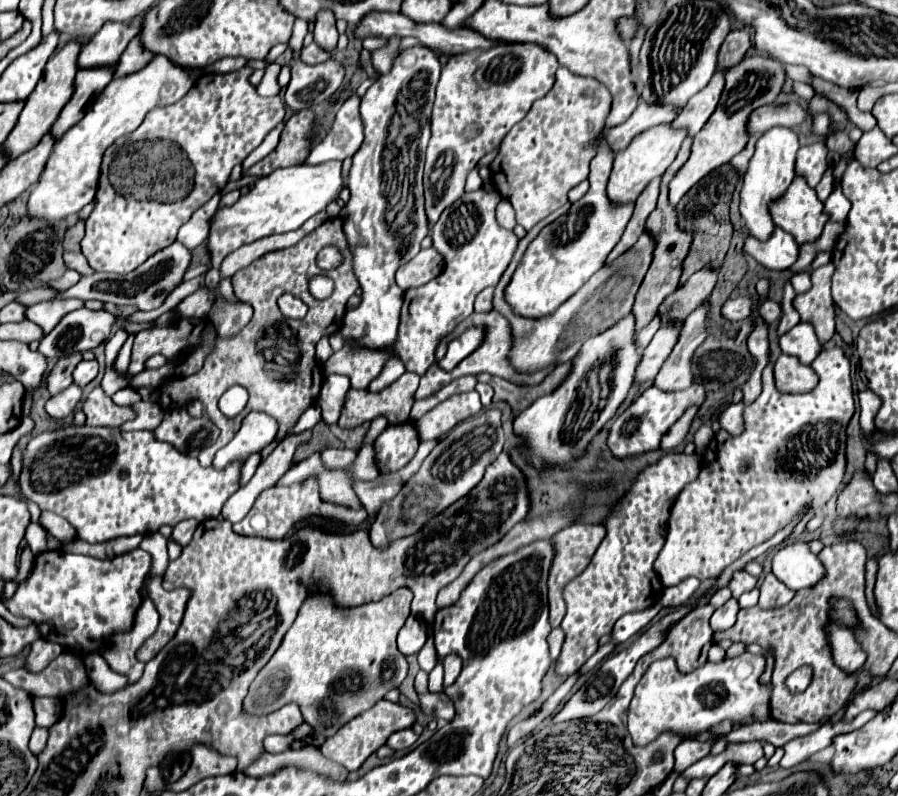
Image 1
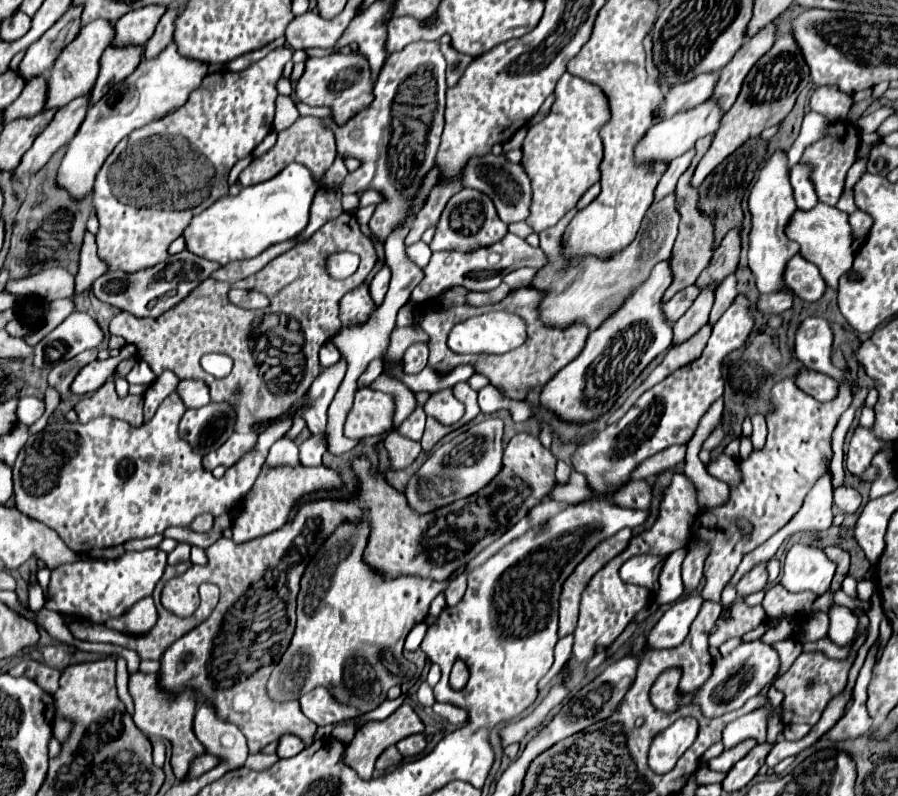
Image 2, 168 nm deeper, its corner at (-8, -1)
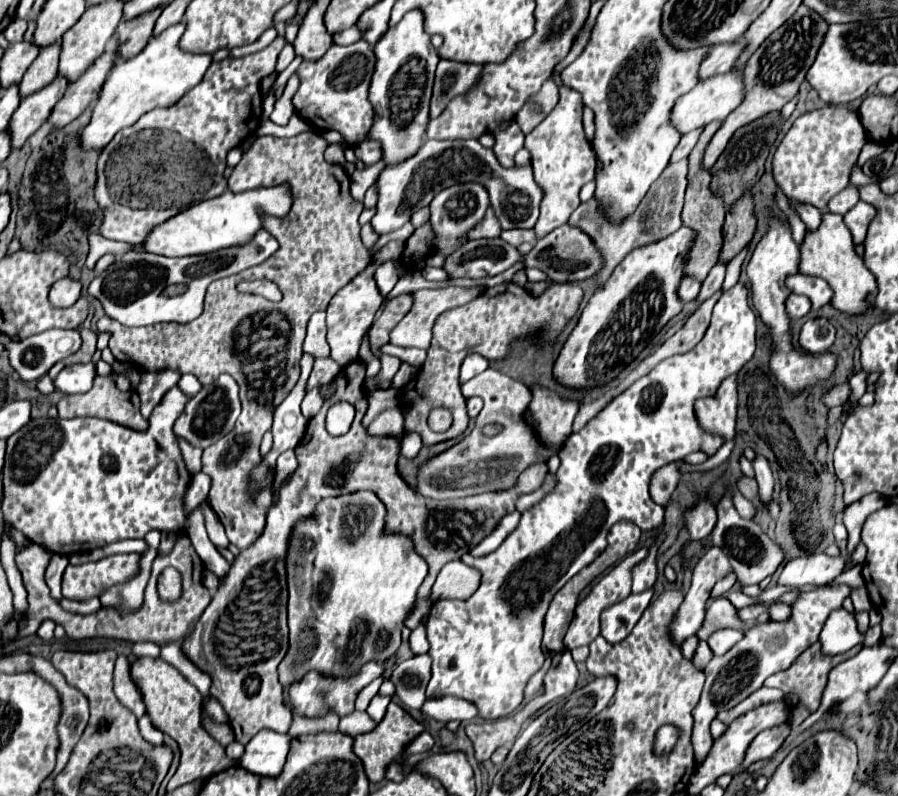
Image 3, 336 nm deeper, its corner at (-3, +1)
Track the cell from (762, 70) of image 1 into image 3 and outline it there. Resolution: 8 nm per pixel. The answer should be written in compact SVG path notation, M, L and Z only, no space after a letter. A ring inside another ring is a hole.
M801 3L799 9L795 11L795 15L791 19L787 19L777 31L773 31L759 45L759 49L749 57L749 61L745 65L745 99L737 109L733 109L733 113L723 121L719 131L713 135L713 139L705 151L705 157L703 157L705 167L715 165L715 161L723 153L725 145L729 143L731 135L739 127L743 127L771 111L781 109L789 99L793 99L797 95L799 85L803 83L809 67L813 65L813 61L817 57L817 51L819 51L819 45L821 45L825 33L827 33L827 21L823 17L819 17L819 13L811 11L807 5Z

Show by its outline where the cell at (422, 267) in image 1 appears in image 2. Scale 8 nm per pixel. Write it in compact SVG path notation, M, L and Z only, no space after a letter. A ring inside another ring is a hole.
M508 233L502 241L478 249L474 253L456 253L456 251L436 251L430 259L430 263L422 269L424 271L424 279L416 285L416 289L412 291L412 301L414 303L424 303L430 301L432 297L436 297L438 293L442 293L444 289L450 289L454 285L462 285L470 291L488 291L500 285L502 277L514 269L520 267L542 267L546 263L544 253L538 247L530 247L524 239L520 239L518 235Z

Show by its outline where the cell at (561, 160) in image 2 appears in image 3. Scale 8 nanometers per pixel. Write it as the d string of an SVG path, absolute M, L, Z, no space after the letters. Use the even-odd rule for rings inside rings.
M571 87L559 89L561 99L557 107L547 115L547 119L535 127L525 137L525 149L531 153L531 167L535 173L537 185L545 191L541 201L541 215L535 225L537 239L551 233L555 227L561 227L569 221L569 215L579 207L579 191L587 181L595 179L595 153L591 143L585 139L583 133L583 101L577 91Z

